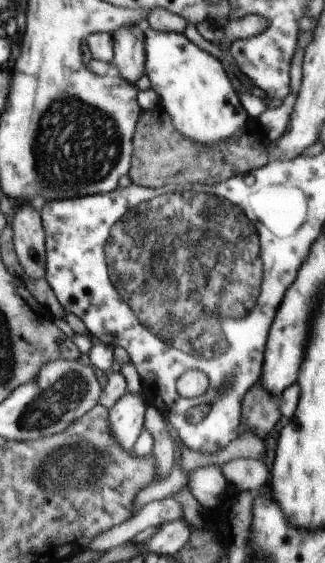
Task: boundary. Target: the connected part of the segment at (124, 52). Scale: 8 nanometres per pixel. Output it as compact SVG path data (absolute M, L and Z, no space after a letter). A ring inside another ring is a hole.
M143 26L124 27L112 36L113 72L134 85L145 74Z

